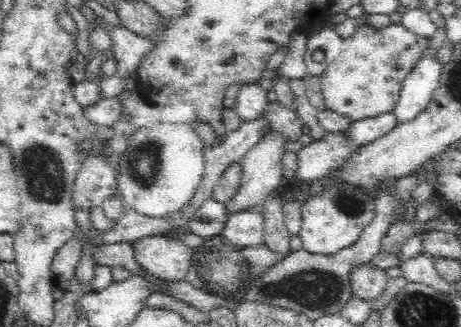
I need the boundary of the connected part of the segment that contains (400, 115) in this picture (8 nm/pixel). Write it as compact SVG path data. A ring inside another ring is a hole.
M429 45L419 52L415 64L403 80L399 104L394 108L398 122L411 120L427 108L439 86L443 67L439 56Z

